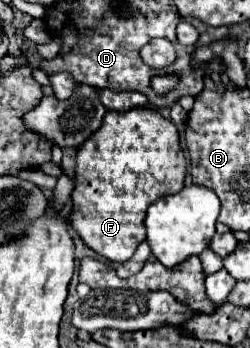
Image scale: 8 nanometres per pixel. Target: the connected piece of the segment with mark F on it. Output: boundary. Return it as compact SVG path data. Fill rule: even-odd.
M136 106L124 114L106 112L100 130L90 136L78 148L74 192L72 192L72 216L70 226L78 232L86 246L90 246L100 256L110 262L126 262L136 246L146 240L144 216L146 208L162 196L176 194L182 190L186 178L186 158L180 148L180 138L176 126L166 120L158 110L148 106Z

